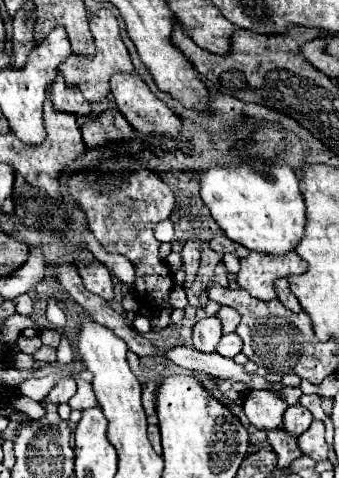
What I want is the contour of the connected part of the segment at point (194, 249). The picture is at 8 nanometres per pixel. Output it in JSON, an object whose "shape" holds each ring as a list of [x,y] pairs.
{"shape":[[[186,242],[184,250],[182,250],[182,262],[184,262],[184,270],[186,270],[186,282],[184,286],[192,286],[192,280],[198,272],[198,262],[200,262],[200,254],[202,254],[202,242]]]}

